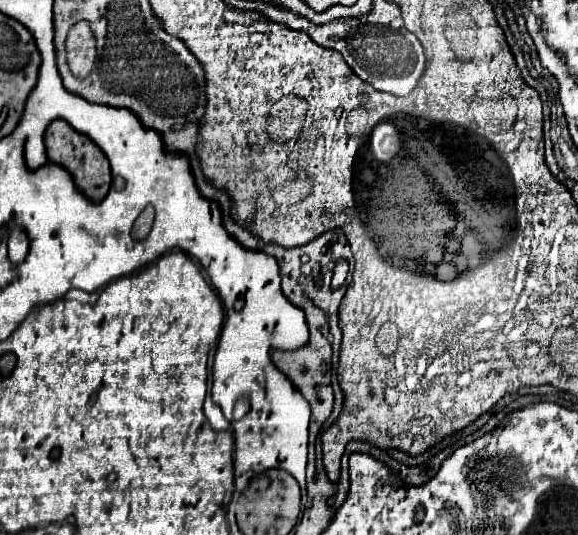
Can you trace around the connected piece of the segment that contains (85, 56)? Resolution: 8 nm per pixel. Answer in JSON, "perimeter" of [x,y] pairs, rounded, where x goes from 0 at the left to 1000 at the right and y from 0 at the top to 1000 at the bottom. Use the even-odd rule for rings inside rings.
{"perimeter":[[[137,39],[114,73],[114,103],[121,133],[131,144],[151,144],[170,112],[166,75],[149,39]]]}

